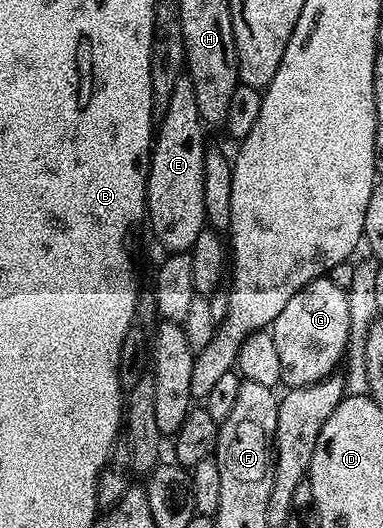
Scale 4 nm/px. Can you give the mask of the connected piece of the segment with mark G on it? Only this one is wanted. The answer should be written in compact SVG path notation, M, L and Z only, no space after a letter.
M320 278L309 282L285 305L285 310L277 314L277 318L271 325L269 331L273 342L277 342L277 354L281 357L281 381L287 388L300 388L315 384L326 376L332 375L343 356L343 351L348 351L351 339L351 319L349 318L349 302L347 293L342 287L334 284L328 278Z

